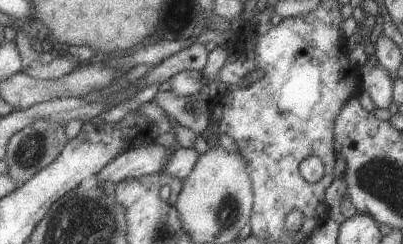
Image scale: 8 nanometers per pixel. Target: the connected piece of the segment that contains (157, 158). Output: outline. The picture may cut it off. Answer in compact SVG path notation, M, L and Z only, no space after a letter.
M149 144L141 148L131 149L117 157L97 176L97 185L115 183L119 185L131 177L141 178L145 175L161 174L171 163L175 147L165 147L161 144Z

